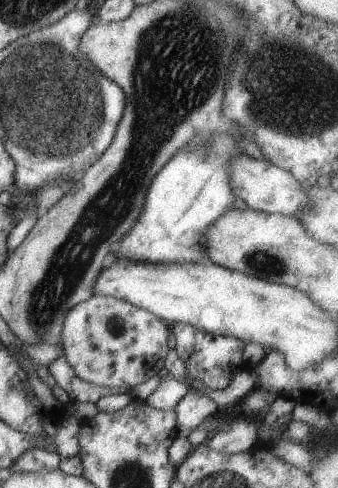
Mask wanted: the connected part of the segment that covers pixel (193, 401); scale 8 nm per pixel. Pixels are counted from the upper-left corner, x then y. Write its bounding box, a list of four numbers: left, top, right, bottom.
[174,388,218,438]

